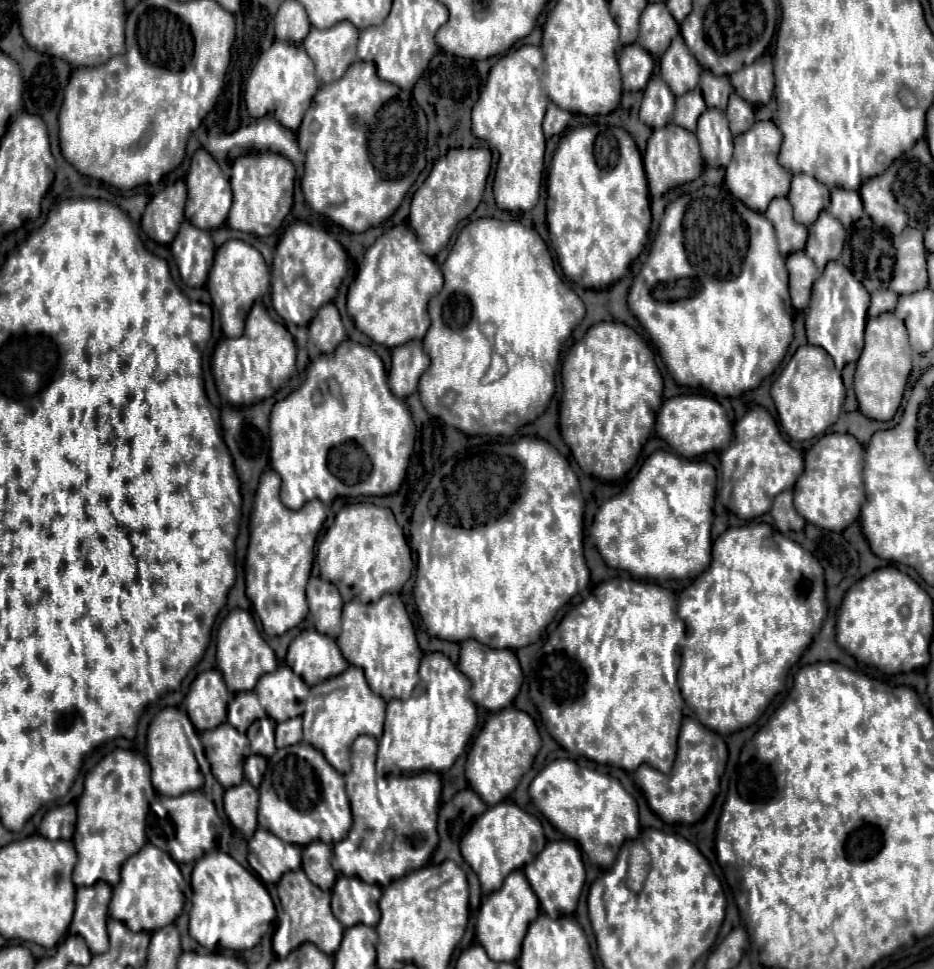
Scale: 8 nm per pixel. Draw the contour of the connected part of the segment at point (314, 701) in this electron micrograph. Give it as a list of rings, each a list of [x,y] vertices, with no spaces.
[[[350,665],[344,673],[330,677],[310,689],[306,711],[302,715],[304,743],[320,749],[324,757],[328,757],[328,763],[338,773],[348,773],[352,741],[364,733],[376,739],[382,737],[384,709],[386,709],[386,701],[380,695],[372,693],[372,689],[366,683],[364,671],[360,667]]]

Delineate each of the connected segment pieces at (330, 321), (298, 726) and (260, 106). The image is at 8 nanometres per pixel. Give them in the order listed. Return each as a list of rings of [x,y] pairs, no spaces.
[[[334,303],[320,309],[316,319],[310,323],[310,349],[316,353],[332,353],[340,341],[344,341],[344,325]]]
[[[294,717],[294,719],[288,719],[288,721],[276,725],[276,747],[278,749],[296,745],[300,741],[302,741],[302,721],[300,721],[300,717]]]
[[[274,41],[270,49],[260,53],[259,56],[246,81],[244,91],[248,113],[254,119],[262,119],[264,115],[271,113],[285,128],[296,131],[318,89],[312,59],[308,57],[308,53],[304,53],[302,43],[286,43],[286,41]]]

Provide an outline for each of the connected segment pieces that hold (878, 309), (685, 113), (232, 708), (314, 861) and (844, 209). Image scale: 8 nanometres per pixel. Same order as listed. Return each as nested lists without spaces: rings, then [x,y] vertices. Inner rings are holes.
[[[878,289],[876,293],[872,293],[872,305],[868,309],[868,317],[878,317],[880,313],[886,313],[886,311],[892,311],[896,307],[896,301],[898,301],[898,295],[892,293],[890,289]]]
[[[696,87],[696,89],[676,97],[676,111],[674,111],[672,121],[688,131],[696,131],[696,121],[704,113],[704,109],[706,109],[706,103],[704,103],[702,91]]]
[[[248,691],[248,693],[238,693],[230,705],[228,705],[228,723],[234,725],[238,731],[246,731],[252,721],[264,717],[264,709],[260,707],[258,703],[258,697],[254,691]]]
[[[314,841],[302,849],[302,871],[314,885],[320,885],[324,891],[330,891],[336,879],[336,871],[330,861],[332,847],[322,841]]]
[[[842,187],[832,189],[828,211],[830,211],[844,227],[850,227],[850,225],[852,225],[854,221],[858,221],[860,215],[864,213],[862,201],[860,201],[860,193],[858,193],[858,191],[848,191],[848,189],[842,189]]]

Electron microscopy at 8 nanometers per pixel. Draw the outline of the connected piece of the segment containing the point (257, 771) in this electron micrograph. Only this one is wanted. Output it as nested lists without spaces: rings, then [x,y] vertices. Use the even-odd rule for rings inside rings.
[[[250,755],[246,761],[244,761],[244,777],[248,781],[252,781],[252,785],[260,785],[262,781],[262,775],[266,771],[266,759],[260,757],[260,755]]]

